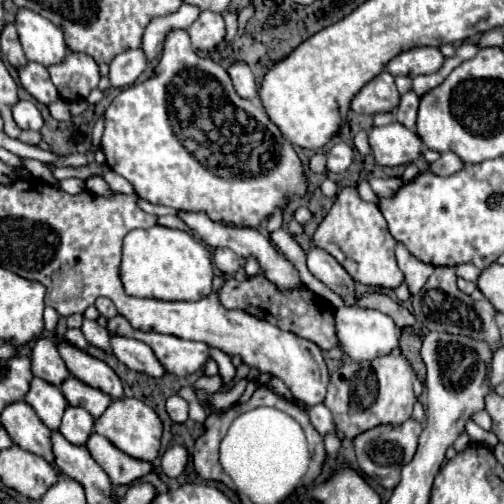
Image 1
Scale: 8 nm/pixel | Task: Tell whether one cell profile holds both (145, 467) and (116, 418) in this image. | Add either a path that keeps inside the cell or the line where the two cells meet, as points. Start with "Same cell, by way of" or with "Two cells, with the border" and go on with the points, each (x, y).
Two cells, with the border (93, 431), (108, 438), (124, 454), (152, 463)

